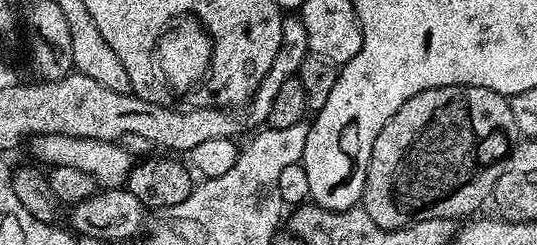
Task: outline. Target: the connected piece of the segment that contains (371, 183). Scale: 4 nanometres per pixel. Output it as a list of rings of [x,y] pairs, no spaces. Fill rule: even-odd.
[[[480,87],[425,89],[425,93],[417,93],[417,97],[409,97],[409,101],[389,117],[385,129],[377,133],[361,206],[382,227],[404,227],[417,221],[429,221],[429,217],[459,221],[462,215],[474,216],[474,211],[494,196],[503,164],[520,139],[508,96]]]

